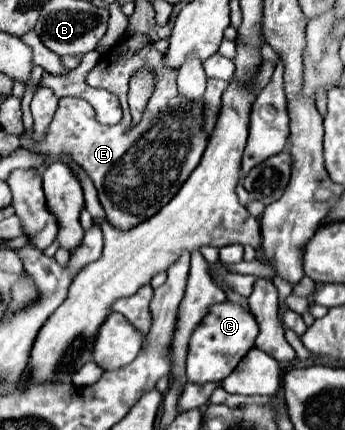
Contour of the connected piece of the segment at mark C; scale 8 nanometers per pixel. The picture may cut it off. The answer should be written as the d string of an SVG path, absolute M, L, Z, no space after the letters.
M230 301L212 305L190 337L188 369L186 369L188 381L196 381L202 385L208 381L222 381L224 377L228 377L240 363L240 359L254 347L258 333L260 329L254 315L242 305Z

